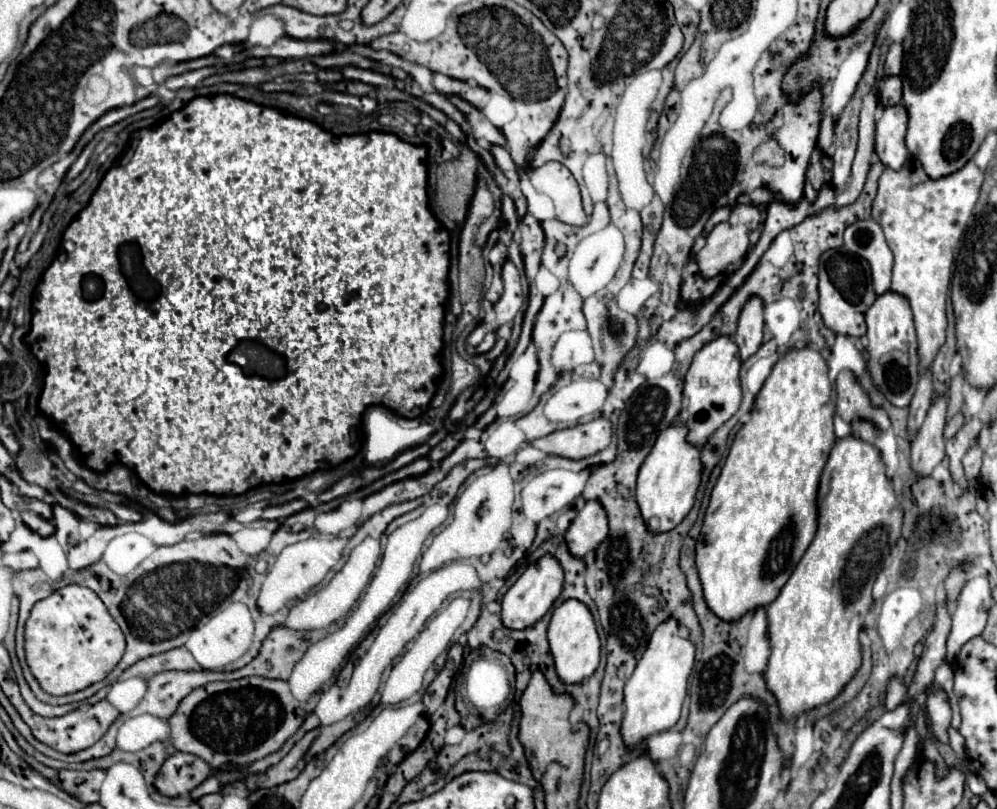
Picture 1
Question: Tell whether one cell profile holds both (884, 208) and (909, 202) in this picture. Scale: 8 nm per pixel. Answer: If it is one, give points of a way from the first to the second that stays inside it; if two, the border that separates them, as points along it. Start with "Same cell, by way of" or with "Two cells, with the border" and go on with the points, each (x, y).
Same cell, by way of (896, 210)

